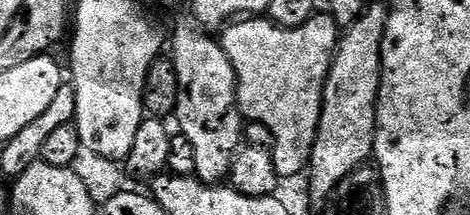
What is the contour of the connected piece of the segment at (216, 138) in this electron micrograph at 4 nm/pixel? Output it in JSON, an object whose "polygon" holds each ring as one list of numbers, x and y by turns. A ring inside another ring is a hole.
{"polygon":[[186,16,175,26,175,35,169,38,169,54,177,68,179,77,179,103,174,112,174,117,179,118,178,129,193,144,193,152,197,156,197,168,194,177,200,182,219,184,230,175,231,165,235,159,241,143,245,138,245,119,239,112,239,100,235,84,235,69,225,56,222,45,215,42,197,25,195,19]]}

